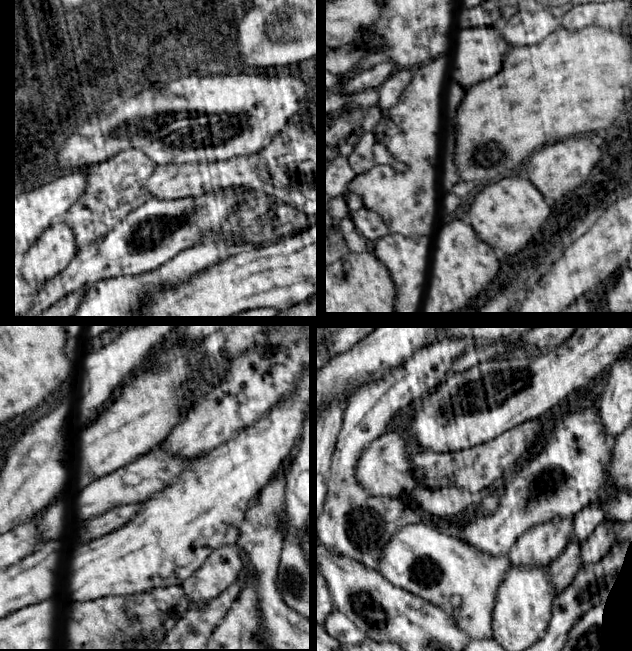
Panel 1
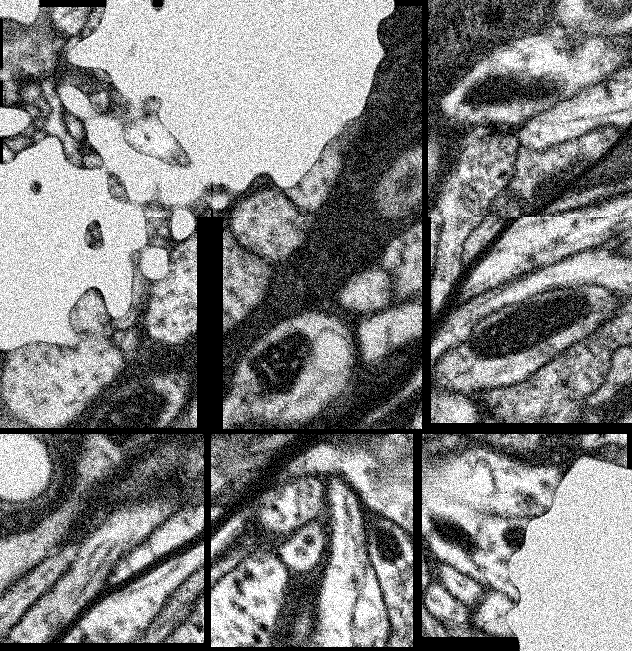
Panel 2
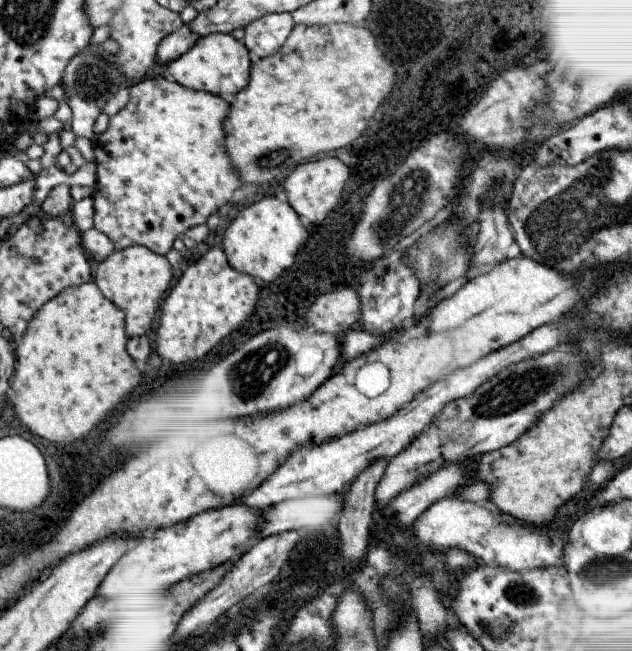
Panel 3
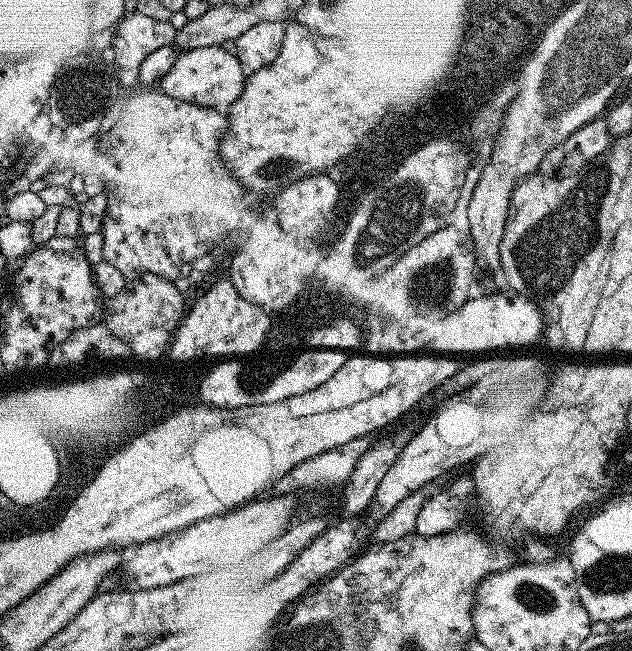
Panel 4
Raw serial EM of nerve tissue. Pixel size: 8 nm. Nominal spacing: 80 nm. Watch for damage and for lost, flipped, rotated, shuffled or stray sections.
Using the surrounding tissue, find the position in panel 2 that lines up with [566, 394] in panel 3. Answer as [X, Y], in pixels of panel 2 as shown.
[567, 335]

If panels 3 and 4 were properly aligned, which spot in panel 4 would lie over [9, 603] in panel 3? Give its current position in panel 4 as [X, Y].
[13, 598]

